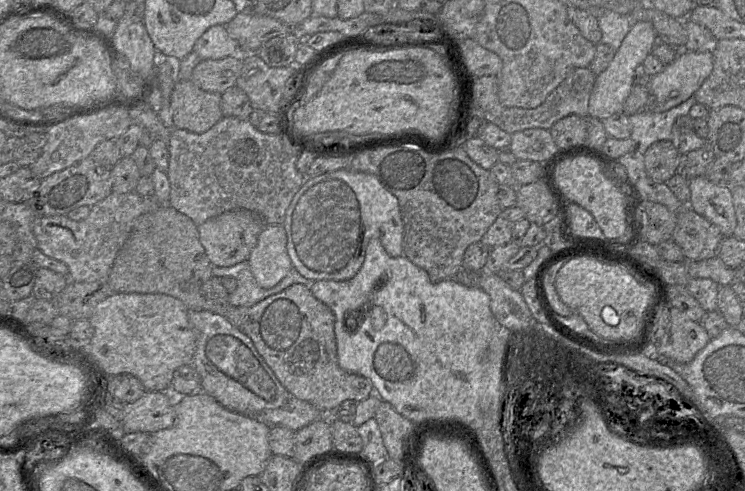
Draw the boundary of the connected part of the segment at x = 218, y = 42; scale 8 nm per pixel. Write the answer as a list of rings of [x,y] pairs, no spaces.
[[[226,25],[211,26],[195,43],[193,47],[201,60],[221,59],[240,54],[239,43],[231,38]]]

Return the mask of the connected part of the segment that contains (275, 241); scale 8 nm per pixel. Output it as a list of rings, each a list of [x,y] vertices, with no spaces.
[[[283,225],[264,226],[248,262],[257,284],[264,289],[273,288],[289,273],[293,266],[287,253],[287,234]]]

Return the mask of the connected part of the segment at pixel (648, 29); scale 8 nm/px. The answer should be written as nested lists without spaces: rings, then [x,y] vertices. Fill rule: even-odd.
[[[632,23],[631,29],[615,52],[614,58],[608,67],[595,78],[589,99],[588,115],[590,117],[602,120],[613,114],[623,113],[624,103],[634,86],[634,71],[651,54],[656,36],[657,33],[652,23]]]

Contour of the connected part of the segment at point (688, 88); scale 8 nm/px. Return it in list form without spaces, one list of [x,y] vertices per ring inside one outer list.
[[[711,50],[679,51],[674,61],[650,77],[647,88],[655,98],[655,111],[665,112],[685,102],[713,70]]]

